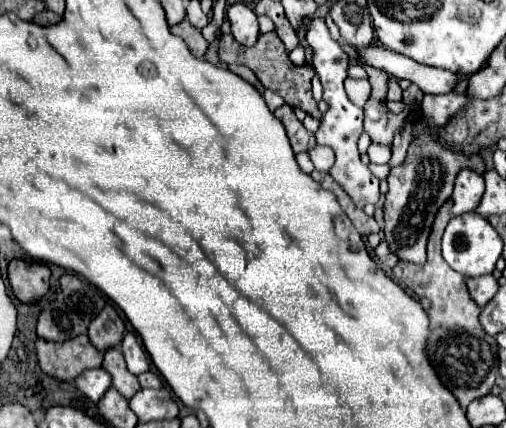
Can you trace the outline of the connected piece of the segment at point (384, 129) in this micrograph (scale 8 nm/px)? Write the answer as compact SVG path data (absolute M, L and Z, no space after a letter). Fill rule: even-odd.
M361 61L358 63L366 70L370 86L372 86L372 94L364 106L364 130L372 138L372 142L392 144L394 132L404 126L407 121L413 120L422 109L420 105L409 105L403 110L403 114L390 114L386 108L388 74Z

